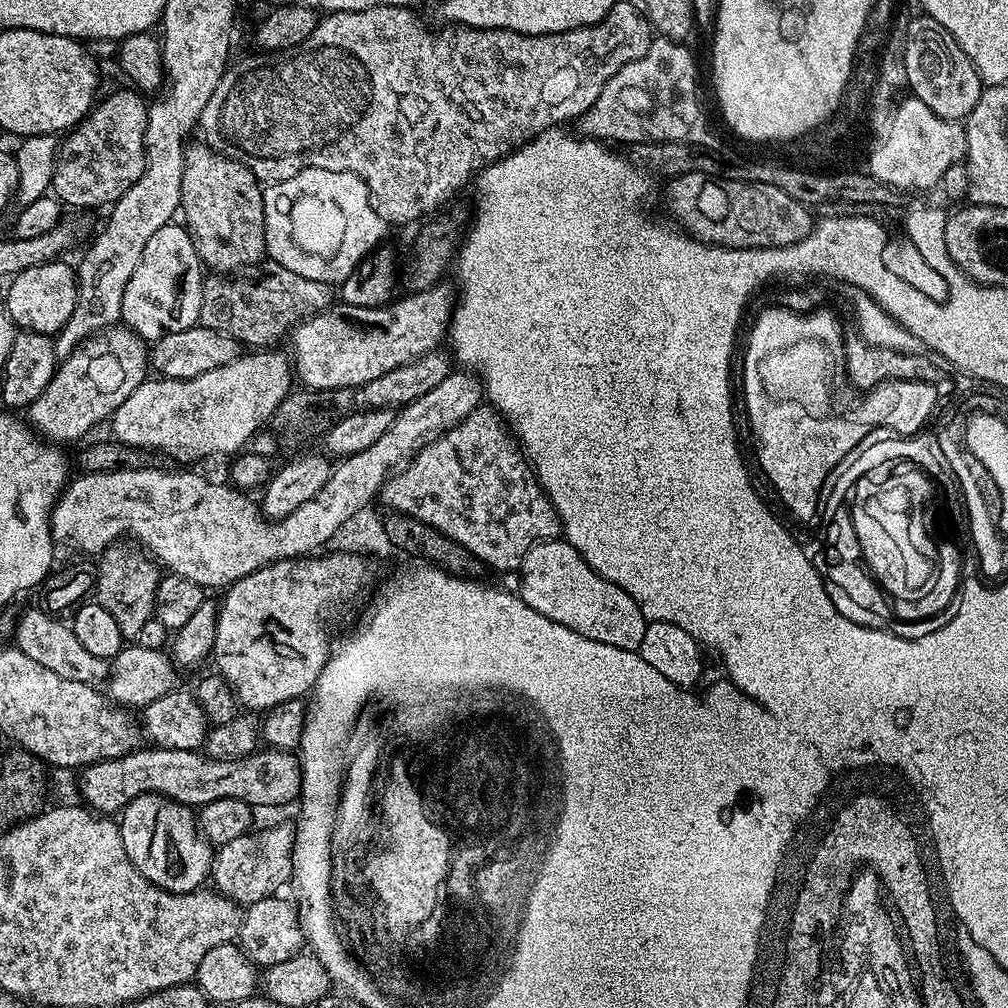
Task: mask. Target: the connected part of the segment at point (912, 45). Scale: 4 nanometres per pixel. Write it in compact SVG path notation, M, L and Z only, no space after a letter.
M913 16L908 20L908 29L904 32L904 49L906 78L911 95L921 99L934 114L944 120L967 121L974 106L978 106L982 81L978 70L974 70L974 62L966 58L966 50L954 42L950 30L929 16Z

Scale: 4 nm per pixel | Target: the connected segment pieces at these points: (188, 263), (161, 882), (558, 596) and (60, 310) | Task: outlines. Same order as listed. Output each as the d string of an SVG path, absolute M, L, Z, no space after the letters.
M173 222L162 226L146 242L146 250L142 250L142 258L138 258L138 266L134 274L130 274L130 282L126 286L126 294L122 294L122 314L120 320L127 328L136 332L145 342L161 340L166 334L178 334L178 330L197 327L202 310L202 290L206 279L205 269L200 262L200 255L194 250L194 242L190 238L187 227L183 223Z
M147 792L126 805L119 813L118 823L126 858L154 886L167 892L195 892L203 880L205 883L209 879L214 848L200 835L200 825L189 805Z
M563 538L541 540L527 554L518 569L520 588L518 594L538 614L590 638L635 652L642 646L642 636L649 621L644 619L638 602L614 582L602 578L582 558L578 550Z
M63 259L48 260L42 266L30 266L26 270L17 272L11 277L8 297L3 297L2 303L7 306L8 313L17 329L26 332L37 332L43 336L55 337L66 326L70 314L74 314L76 301L76 273L73 265L63 264Z

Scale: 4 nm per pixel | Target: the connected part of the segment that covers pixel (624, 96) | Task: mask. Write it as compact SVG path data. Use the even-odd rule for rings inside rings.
M663 38L653 39L650 50L642 58L638 58L638 62L630 62L626 66L622 66L622 70L618 70L618 74L614 74L614 78L610 78L610 82L606 82L606 86L602 90L602 94L594 102L594 106L590 106L590 110L584 113L579 121L581 133L587 134L589 137L595 138L601 142L613 142L612 140L621 140L624 144L641 144L647 145L649 142L658 140L686 140L689 142L700 142L705 139L704 128L700 125L700 100L696 97L696 60L692 57L692 52L679 40L665 40Z

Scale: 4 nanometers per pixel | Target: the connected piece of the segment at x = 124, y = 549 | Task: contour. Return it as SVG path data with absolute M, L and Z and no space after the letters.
M114 542L99 553L98 560L100 572L98 568L95 573L95 603L110 610L110 615L114 617L114 622L118 622L118 630L122 630L125 641L135 641L138 630L142 630L142 626L153 619L154 598L162 575L161 569L147 551L135 542Z

